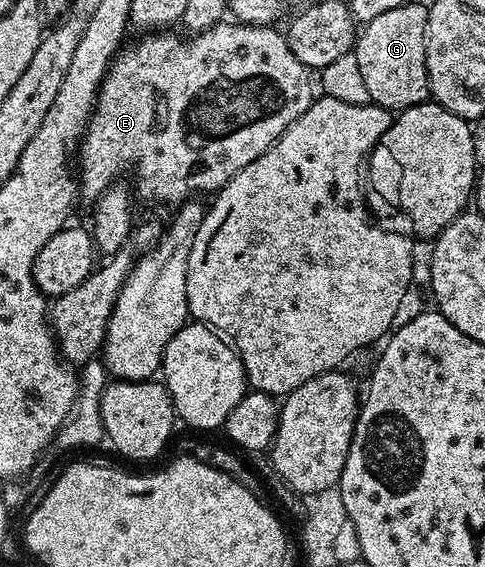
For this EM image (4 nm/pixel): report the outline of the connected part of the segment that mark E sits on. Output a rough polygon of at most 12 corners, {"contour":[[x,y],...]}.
{"contour":[[272,25],[113,59],[79,194],[212,195],[313,102]]}

